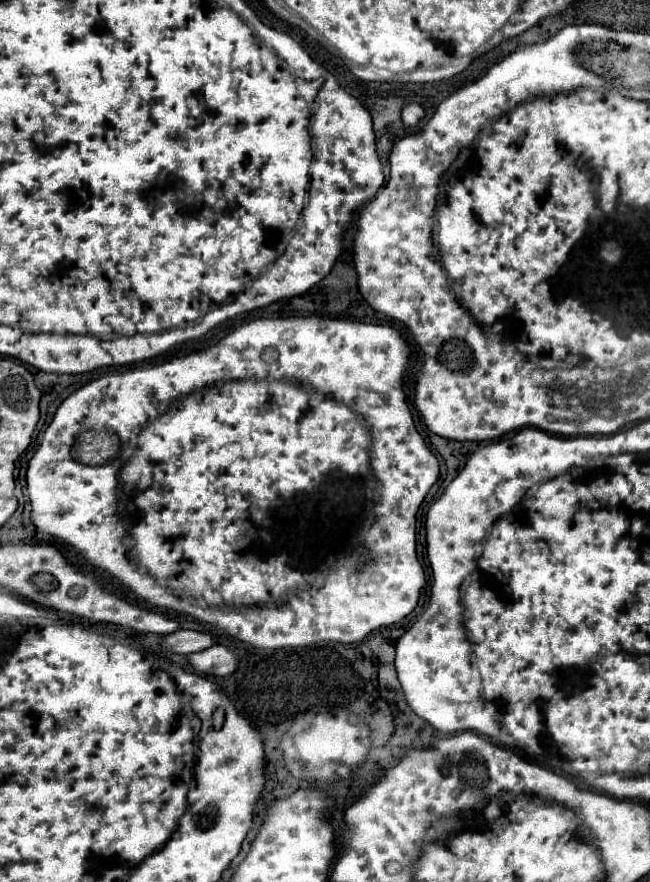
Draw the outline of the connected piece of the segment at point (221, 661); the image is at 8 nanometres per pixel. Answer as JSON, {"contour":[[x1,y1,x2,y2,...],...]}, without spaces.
{"contour":[[214,645,200,653,192,653,188,655,188,661,194,669,214,677,228,677,238,669,238,657,224,645]]}

